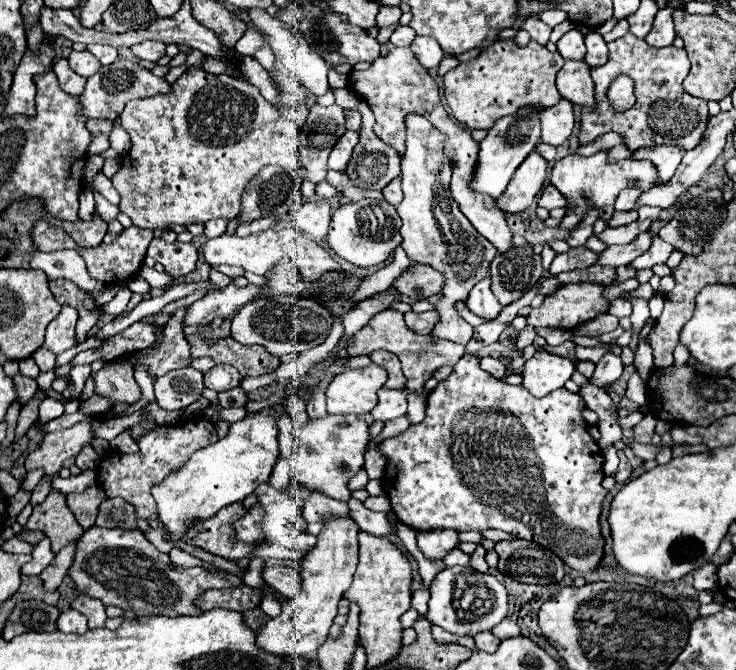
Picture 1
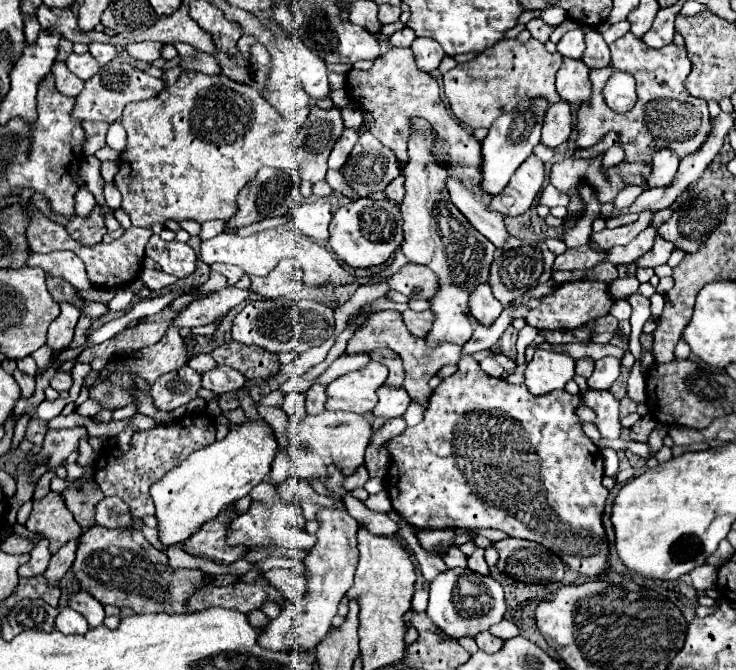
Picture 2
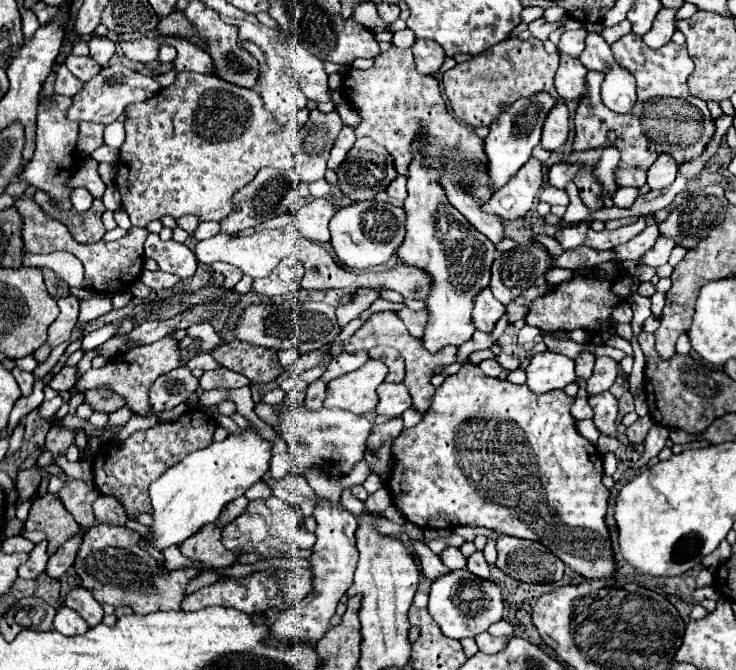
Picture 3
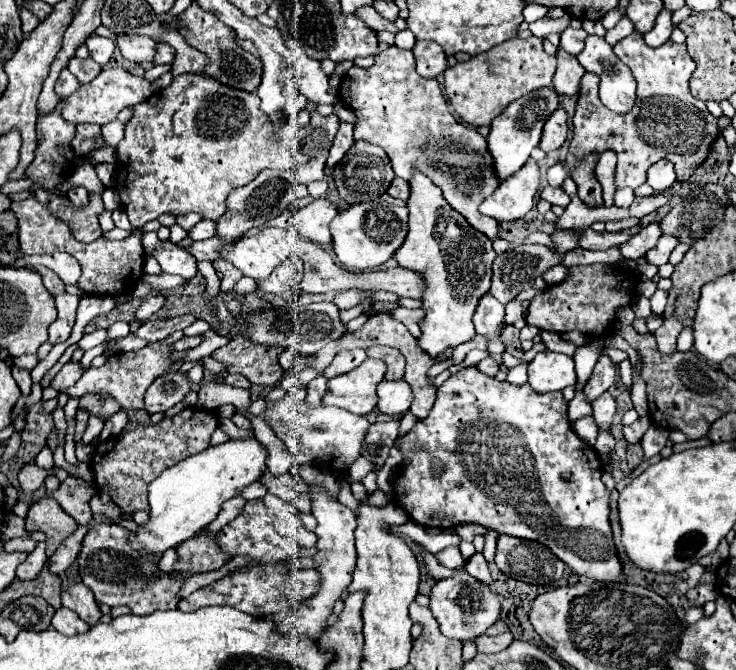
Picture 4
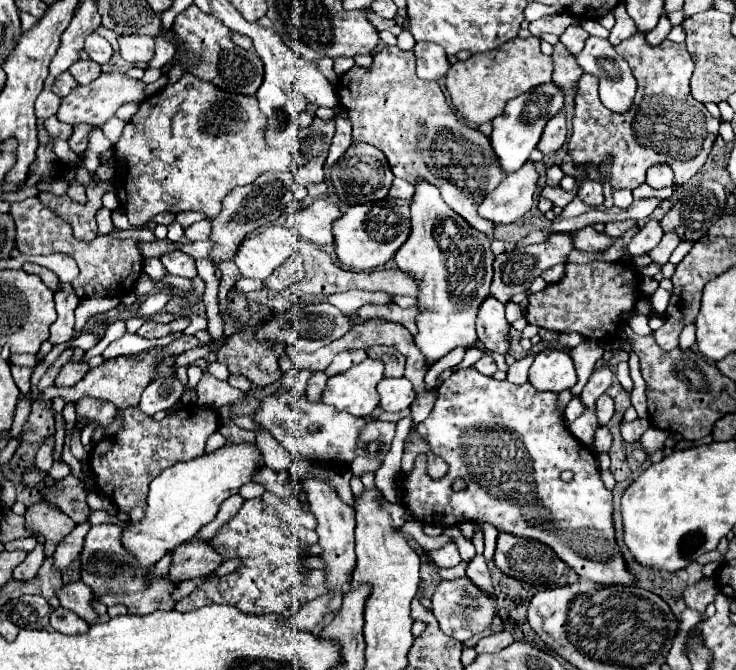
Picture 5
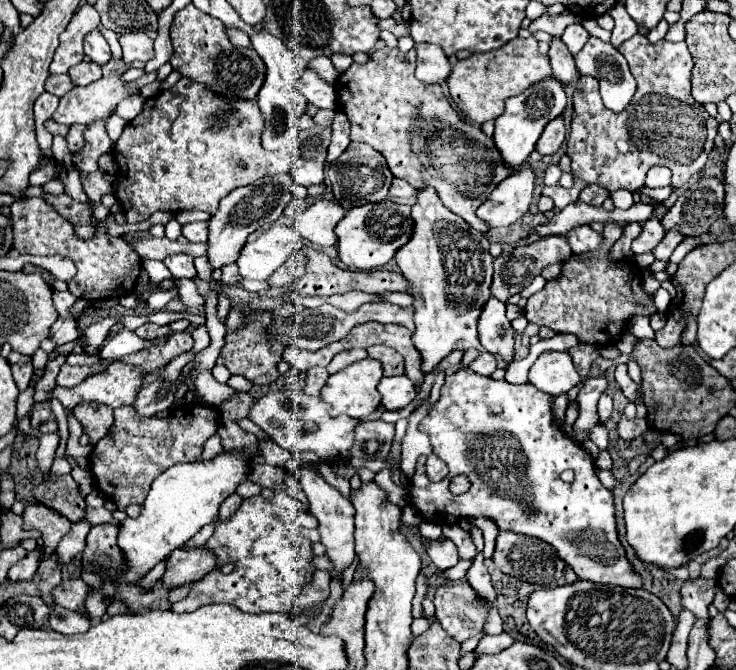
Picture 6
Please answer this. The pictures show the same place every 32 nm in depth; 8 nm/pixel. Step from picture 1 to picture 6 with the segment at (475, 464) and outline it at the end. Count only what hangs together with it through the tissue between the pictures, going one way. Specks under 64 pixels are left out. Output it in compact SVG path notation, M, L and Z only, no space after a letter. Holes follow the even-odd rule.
M460 368L456 374L446 376L438 402L432 406L430 416L420 422L420 432L430 436L434 454L448 464L450 472L444 480L432 482L426 476L426 456L420 456L414 476L408 480L408 504L414 506L422 520L438 526L458 524L464 518L484 516L492 520L500 530L544 540L580 576L580 580L590 580L594 584L606 586L640 588L642 580L632 572L632 566L626 560L624 548L616 536L612 492L606 490L598 480L594 458L582 448L582 444L576 444L560 428L552 406L554 396L536 390L532 384L512 386L506 380L494 380L468 368ZM564 470L574 470L572 484L560 480ZM458 474L470 478L472 486L466 494L452 494L448 488L450 480Z

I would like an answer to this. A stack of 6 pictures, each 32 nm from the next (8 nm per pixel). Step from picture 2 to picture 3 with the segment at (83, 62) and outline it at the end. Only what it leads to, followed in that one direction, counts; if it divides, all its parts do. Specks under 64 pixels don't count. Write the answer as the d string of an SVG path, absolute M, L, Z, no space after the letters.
M70 54L66 58L66 66L82 82L88 82L92 76L96 76L100 72L100 66L96 64L96 60L92 56L74 56L74 54Z

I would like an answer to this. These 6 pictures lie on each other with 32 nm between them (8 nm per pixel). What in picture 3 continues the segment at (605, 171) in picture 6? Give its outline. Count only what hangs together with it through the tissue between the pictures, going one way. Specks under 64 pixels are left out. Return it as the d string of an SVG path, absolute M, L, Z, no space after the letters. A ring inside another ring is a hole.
M626 34L612 44L612 54L618 66L626 68L632 76L638 78L638 102L634 112L630 114L616 114L608 110L600 98L600 86L604 82L604 72L588 72L588 96L580 102L574 126L576 138L572 150L590 150L596 146L606 146L608 132L616 132L618 138L614 146L622 152L616 180L620 186L644 186L646 174L644 168L650 168L658 154L668 152L676 158L678 164L698 156L708 140L714 134L714 120L708 112L704 100L694 98L688 92L686 80L694 68L688 52L684 46L668 42L660 50L648 48L640 36ZM650 122L650 124L648 124ZM546 186L546 188L542 188L540 200L546 202L546 204L550 204L550 206L556 206L556 204L566 206L566 204L568 204L568 194L566 194L564 190L558 190L558 188L552 188L552 186Z

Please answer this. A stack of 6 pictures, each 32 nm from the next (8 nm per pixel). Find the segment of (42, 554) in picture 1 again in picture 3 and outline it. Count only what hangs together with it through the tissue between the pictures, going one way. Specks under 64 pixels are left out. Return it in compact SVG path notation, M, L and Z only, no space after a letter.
M42 540L40 544L34 546L34 550L30 552L28 562L18 568L18 576L20 578L34 578L34 576L38 576L40 572L46 570L46 564L48 564L48 558L50 558L46 546L48 546L46 540Z

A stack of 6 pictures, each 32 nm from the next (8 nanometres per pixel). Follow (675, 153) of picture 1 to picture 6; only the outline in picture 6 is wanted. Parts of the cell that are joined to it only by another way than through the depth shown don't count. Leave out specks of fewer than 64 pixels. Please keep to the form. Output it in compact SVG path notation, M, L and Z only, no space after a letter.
M654 166L648 170L646 176L646 186L648 188L660 188L660 186L670 186L672 182L672 172L666 166Z

